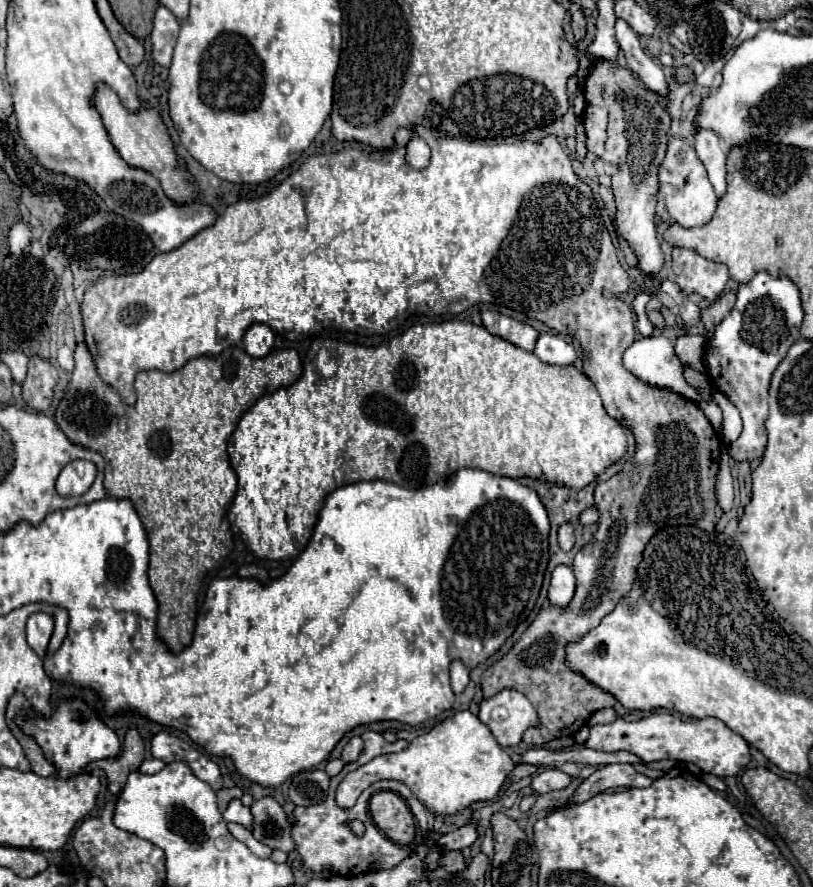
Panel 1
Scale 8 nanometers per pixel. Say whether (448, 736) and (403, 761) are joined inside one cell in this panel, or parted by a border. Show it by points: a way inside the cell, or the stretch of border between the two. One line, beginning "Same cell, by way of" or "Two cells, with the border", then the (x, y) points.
Same cell, by way of (453, 751)

